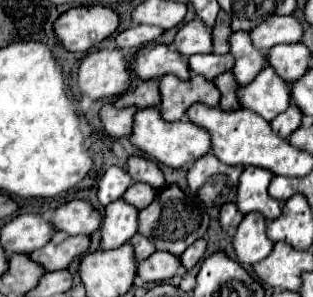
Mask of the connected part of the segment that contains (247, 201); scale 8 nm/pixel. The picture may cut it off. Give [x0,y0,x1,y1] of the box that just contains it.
[238,167,282,219]

